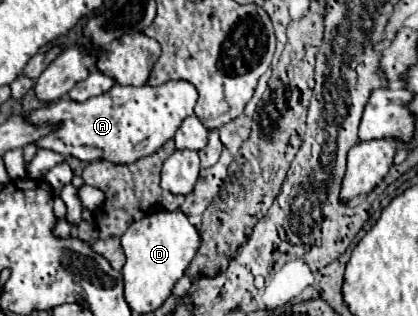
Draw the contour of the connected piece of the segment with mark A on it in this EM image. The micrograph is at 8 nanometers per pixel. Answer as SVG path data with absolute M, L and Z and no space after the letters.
M166 81L158 87L116 85L104 95L92 97L84 103L60 99L44 109L32 111L28 119L32 119L32 123L62 123L60 131L52 131L52 135L40 139L36 147L72 155L80 161L106 159L112 163L134 163L156 153L168 139L174 137L180 123L194 113L196 99L198 91L188 81Z

